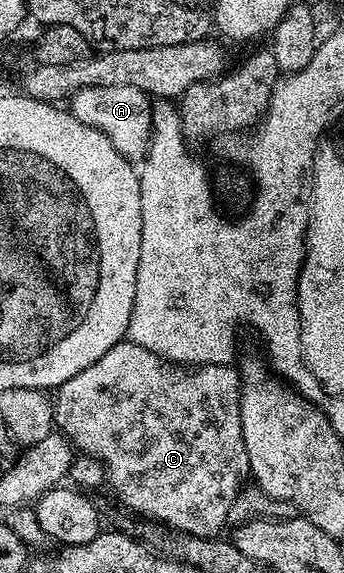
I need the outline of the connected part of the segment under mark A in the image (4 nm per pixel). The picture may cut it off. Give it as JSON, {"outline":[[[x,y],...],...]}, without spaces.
{"outline":[[[115,85],[114,87],[96,87],[81,89],[71,96],[67,110],[83,125],[91,129],[99,129],[115,145],[122,157],[130,161],[144,159],[149,150],[149,141],[153,138],[153,109],[150,96],[131,85]]]}

